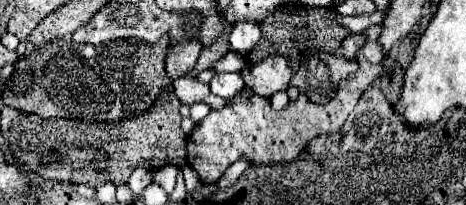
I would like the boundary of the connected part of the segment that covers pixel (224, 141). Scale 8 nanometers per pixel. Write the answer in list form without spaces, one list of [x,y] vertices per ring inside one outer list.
[[[369,26],[361,34],[365,36],[365,44],[355,54],[359,70],[339,82],[339,90],[335,98],[323,106],[313,104],[305,94],[299,94],[295,102],[289,102],[283,110],[275,112],[269,104],[269,98],[263,96],[243,96],[241,92],[227,100],[223,110],[211,110],[201,122],[195,124],[193,132],[187,138],[187,162],[197,170],[199,180],[203,184],[213,184],[219,176],[239,158],[249,160],[253,166],[275,164],[275,162],[293,162],[305,146],[321,136],[331,134],[343,128],[349,112],[357,106],[361,94],[371,86],[371,82],[383,74],[387,74],[383,60],[387,58],[385,50],[377,42],[383,26]]]

